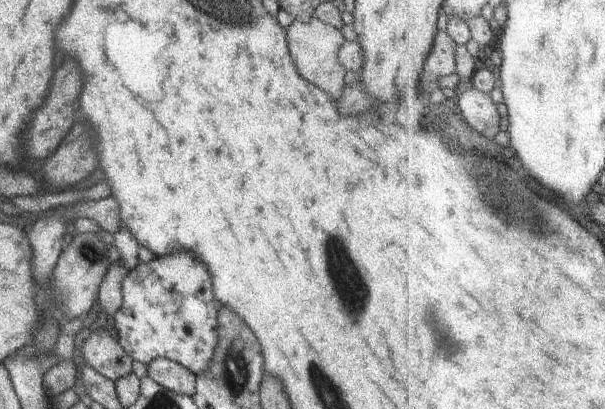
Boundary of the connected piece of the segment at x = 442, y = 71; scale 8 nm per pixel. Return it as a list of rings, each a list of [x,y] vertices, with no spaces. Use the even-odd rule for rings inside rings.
[[[448,30],[439,31],[433,54],[427,62],[426,77],[450,76],[457,72],[457,42]]]

